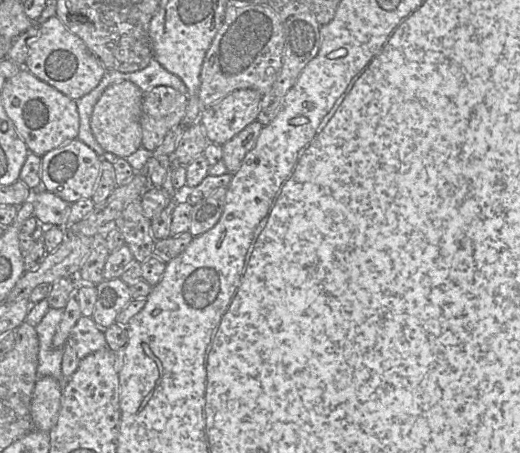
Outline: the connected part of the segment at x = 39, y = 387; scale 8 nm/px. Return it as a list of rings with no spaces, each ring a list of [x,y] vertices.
[[[51,376],[38,379],[30,403],[30,412],[36,430],[49,432],[57,422],[62,387]]]

